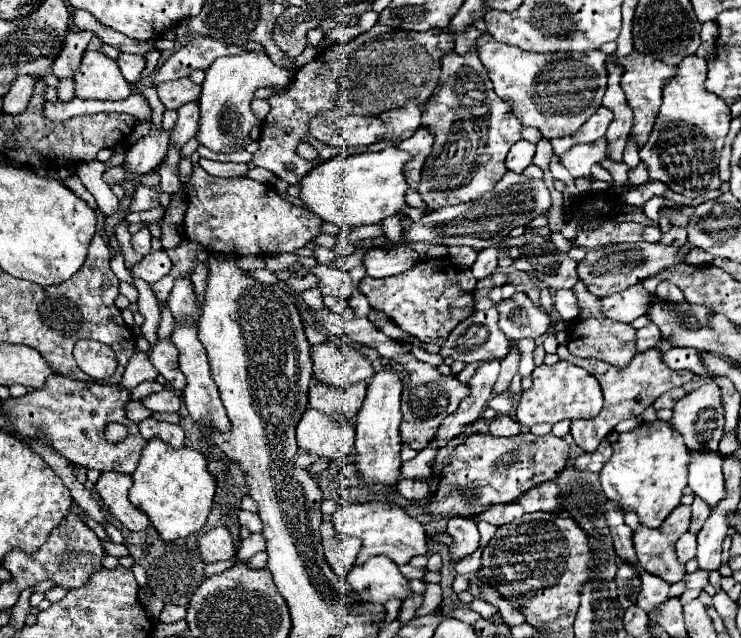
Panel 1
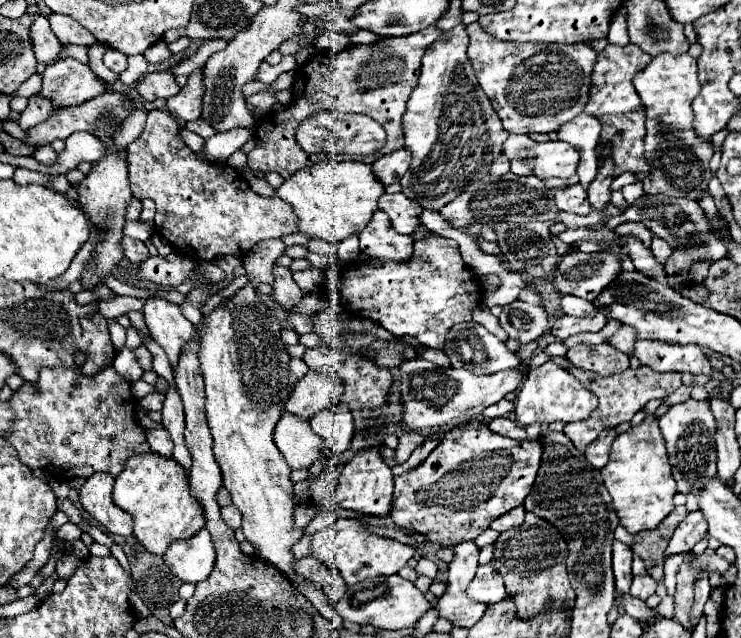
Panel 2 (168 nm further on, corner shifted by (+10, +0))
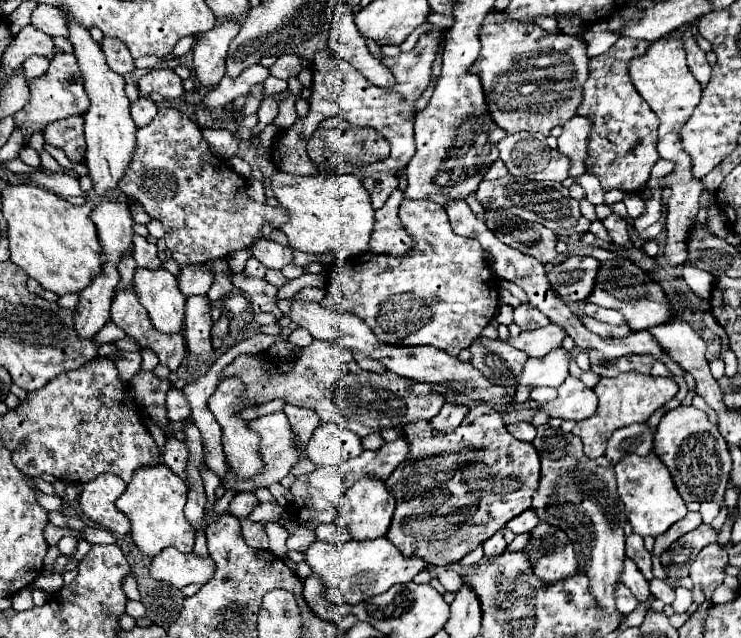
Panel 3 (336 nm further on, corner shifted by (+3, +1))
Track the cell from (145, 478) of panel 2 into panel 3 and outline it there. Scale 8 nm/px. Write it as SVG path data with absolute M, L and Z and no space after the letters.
M155 465L135 471L135 479L127 483L125 493L117 499L117 509L131 521L131 539L147 557L155 557L167 547L175 547L181 553L191 553L195 543L195 529L187 523L183 507L187 501L187 485L169 467Z

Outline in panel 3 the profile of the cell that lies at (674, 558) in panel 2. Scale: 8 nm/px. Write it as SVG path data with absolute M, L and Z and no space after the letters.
M677 587L675 593L677 593L677 597L675 597L675 601L673 601L671 607L675 609L675 613L685 613L685 611L691 607L691 603L693 603L691 591L687 591L687 589L683 589L683 587Z

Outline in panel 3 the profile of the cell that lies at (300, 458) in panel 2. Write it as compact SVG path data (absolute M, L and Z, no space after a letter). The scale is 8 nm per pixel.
M277 411L277 413L271 413L271 415L265 415L265 417L257 417L249 423L249 429L259 433L261 437L261 443L259 443L259 455L263 459L263 469L261 473L257 473L253 479L239 479L229 467L227 467L227 475L223 479L223 487L225 489L235 489L237 493L239 491L255 491L257 487L269 487L273 483L277 483L279 479L283 479L289 469L297 463L297 459L303 455L303 451L295 451L295 445L291 443L291 427L287 427L287 417L283 415L283 411Z

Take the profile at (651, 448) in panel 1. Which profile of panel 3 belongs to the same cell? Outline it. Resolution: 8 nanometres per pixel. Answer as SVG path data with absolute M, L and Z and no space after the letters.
M655 453L647 457L627 455L627 459L621 459L615 465L615 473L617 473L617 493L625 505L627 519L633 531L639 533L641 537L663 535L673 523L677 523L687 515L685 501L675 491L671 475L667 475L667 467L663 467L663 463L655 459Z

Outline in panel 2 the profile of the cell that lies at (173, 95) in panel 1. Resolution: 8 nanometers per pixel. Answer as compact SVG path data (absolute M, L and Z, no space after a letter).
M150 72L138 82L136 90L146 102L154 102L156 98L166 100L170 96L176 96L180 92L180 86L176 84L172 72Z

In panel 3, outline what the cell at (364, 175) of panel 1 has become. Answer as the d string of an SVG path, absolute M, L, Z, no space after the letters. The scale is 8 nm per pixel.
M277 171L271 177L271 189L289 221L281 225L287 235L289 249L303 251L307 255L333 253L337 257L355 257L369 249L371 227L375 225L375 211L371 199L355 175L335 177L301 177Z

